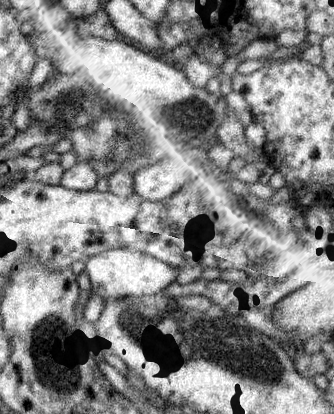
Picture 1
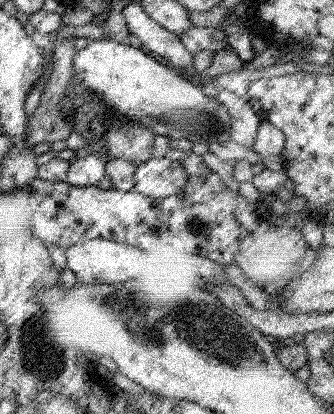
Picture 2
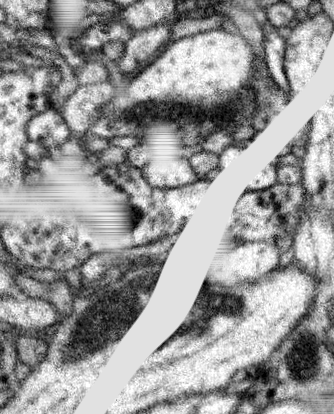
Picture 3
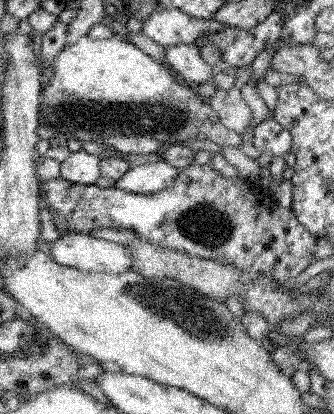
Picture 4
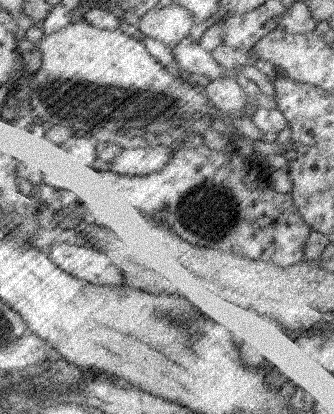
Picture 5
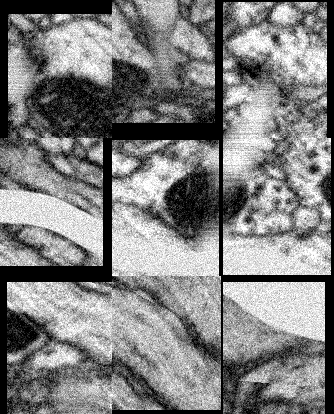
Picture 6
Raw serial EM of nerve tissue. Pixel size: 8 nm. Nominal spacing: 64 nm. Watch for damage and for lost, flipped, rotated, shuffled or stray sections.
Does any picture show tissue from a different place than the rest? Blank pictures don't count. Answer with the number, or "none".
none

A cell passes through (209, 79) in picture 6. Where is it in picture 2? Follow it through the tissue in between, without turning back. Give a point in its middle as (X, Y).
(245, 124)

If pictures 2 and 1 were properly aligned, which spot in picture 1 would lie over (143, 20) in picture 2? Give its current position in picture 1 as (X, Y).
(128, 11)

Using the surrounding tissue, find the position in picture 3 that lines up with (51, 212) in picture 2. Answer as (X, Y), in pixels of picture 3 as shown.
(284, 214)

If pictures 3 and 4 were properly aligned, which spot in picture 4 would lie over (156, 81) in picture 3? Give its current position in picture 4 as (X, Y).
(165, 88)

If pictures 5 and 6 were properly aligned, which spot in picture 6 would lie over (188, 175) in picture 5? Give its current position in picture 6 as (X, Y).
(174, 170)

